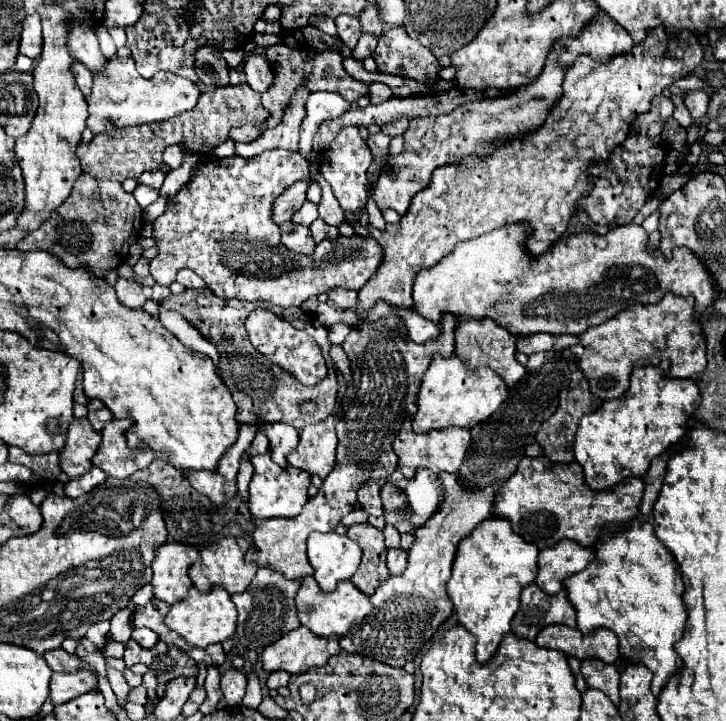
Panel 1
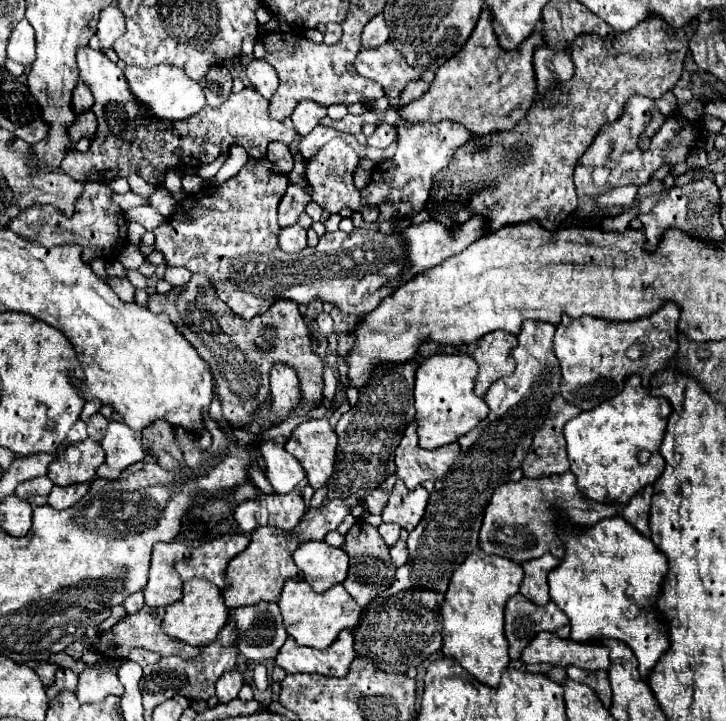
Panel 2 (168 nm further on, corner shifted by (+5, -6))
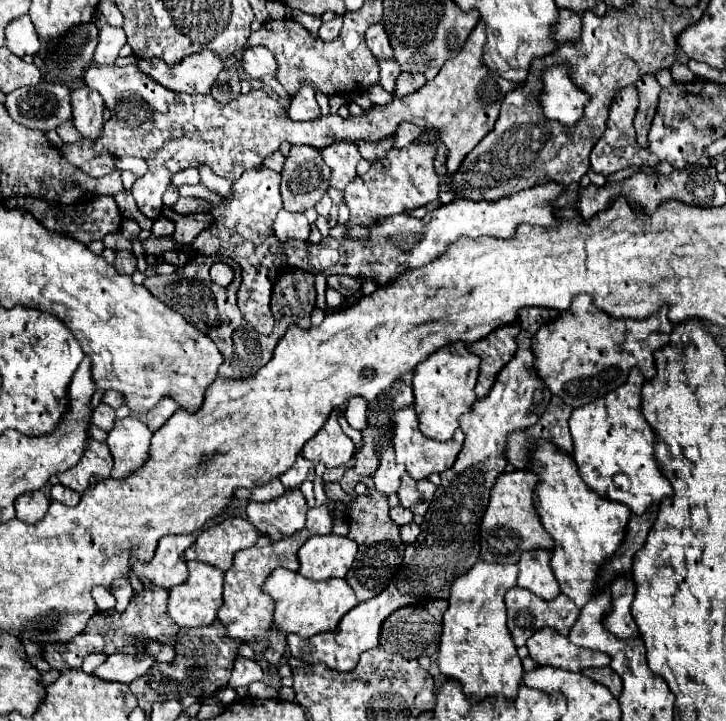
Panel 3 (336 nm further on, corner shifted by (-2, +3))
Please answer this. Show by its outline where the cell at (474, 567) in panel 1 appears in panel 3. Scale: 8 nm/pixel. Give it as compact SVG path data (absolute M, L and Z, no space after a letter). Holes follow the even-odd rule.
M477 561L475 567L451 585L449 607L443 613L443 633L439 645L439 671L447 679L461 683L473 701L503 695L513 701L523 681L523 667L517 647L507 631L505 593L517 583L517 565L489 565Z

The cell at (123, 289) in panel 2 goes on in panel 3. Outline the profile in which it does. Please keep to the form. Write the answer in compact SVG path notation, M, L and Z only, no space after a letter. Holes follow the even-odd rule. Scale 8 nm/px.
M117 251L117 257L115 257L115 269L123 275L131 275L135 269L137 269L137 259L127 253L127 251Z

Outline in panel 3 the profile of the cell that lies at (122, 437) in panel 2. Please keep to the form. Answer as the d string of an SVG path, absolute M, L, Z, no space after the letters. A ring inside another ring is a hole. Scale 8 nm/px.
M137 417L115 421L115 427L107 437L107 445L113 455L113 479L125 479L145 463L151 437L153 433L149 431L149 427Z

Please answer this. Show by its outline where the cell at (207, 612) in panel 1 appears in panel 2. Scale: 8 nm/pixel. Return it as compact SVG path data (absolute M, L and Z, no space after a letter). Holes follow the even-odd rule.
M188 580L188 582L184 582L182 600L176 604L170 604L166 608L162 628L168 636L172 636L184 644L204 648L218 638L218 634L226 626L226 622L228 622L228 608L224 604L222 590L208 580Z

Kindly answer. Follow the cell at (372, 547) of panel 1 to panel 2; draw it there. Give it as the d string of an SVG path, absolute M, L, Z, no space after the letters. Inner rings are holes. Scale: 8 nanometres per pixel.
M368 512L356 520L356 524L348 530L348 534L344 536L344 544L342 550L350 556L350 570L348 570L348 578L342 582L342 586L348 590L348 594L362 606L366 608L374 598L380 596L380 592L386 592L390 588L390 584L394 582L394 572L396 568L390 562L390 554L388 554L388 546L384 544L384 540L380 538L378 530L374 526L370 526L366 522Z

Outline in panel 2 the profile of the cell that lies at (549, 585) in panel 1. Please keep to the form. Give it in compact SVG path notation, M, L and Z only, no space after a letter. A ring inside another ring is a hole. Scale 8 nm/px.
M546 552L542 558L536 560L528 560L522 564L524 568L524 580L520 586L520 592L532 600L538 606L544 606L550 600L550 594L546 590L546 578L548 574L560 564L560 560L556 560L550 552Z

